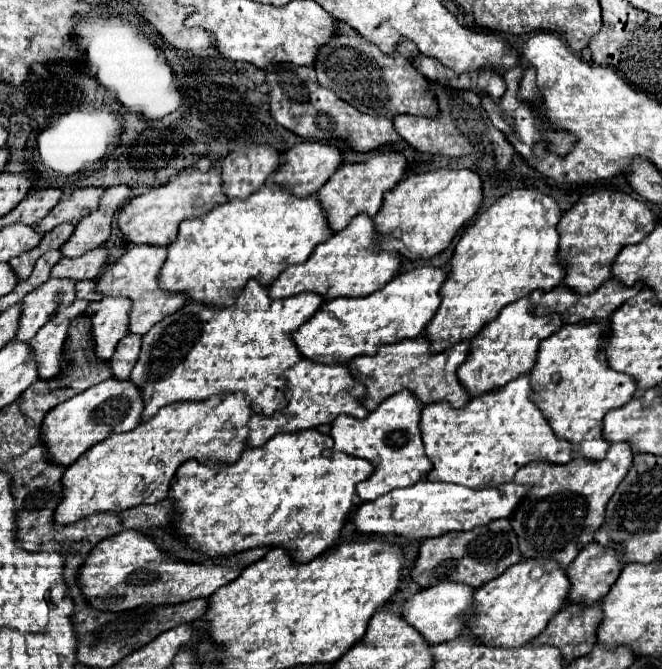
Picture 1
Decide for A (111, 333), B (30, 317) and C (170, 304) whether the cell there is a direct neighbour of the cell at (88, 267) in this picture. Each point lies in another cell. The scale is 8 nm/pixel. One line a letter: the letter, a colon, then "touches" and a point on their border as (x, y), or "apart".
A: apart
B: touches (63, 278)
C: touches (102, 270)

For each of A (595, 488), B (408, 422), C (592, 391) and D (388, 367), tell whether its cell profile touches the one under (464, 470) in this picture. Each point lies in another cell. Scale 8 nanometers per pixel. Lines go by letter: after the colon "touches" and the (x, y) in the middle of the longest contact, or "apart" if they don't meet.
A: touches (541, 460)
B: touches (423, 444)
C: touches (546, 417)
D: touches (449, 403)

